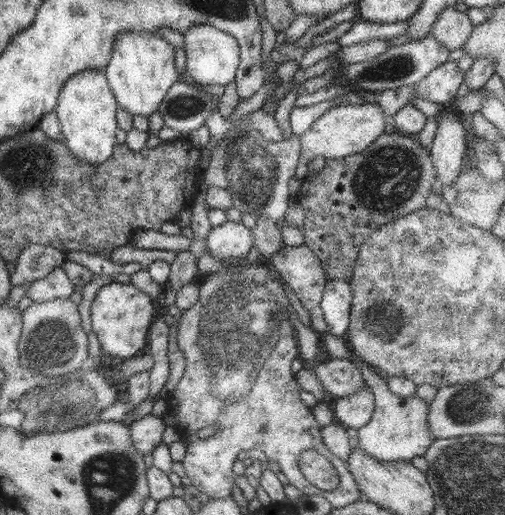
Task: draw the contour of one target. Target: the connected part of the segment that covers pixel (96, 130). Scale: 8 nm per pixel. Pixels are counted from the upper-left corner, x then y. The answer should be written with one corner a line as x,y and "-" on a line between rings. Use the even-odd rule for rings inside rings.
86,70
66,80
54,111
59,118
63,143
68,150
87,163
100,164
108,160
117,144
117,107
116,97
103,71

